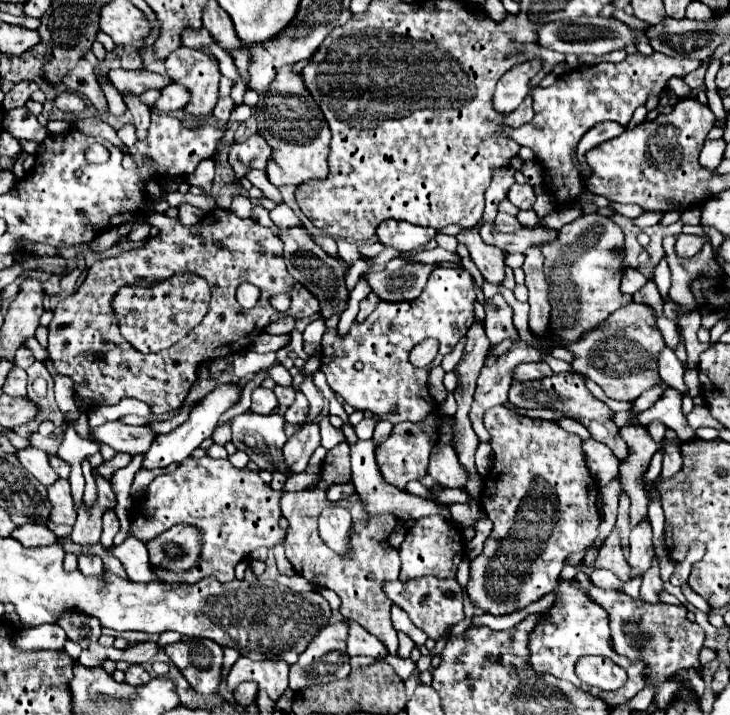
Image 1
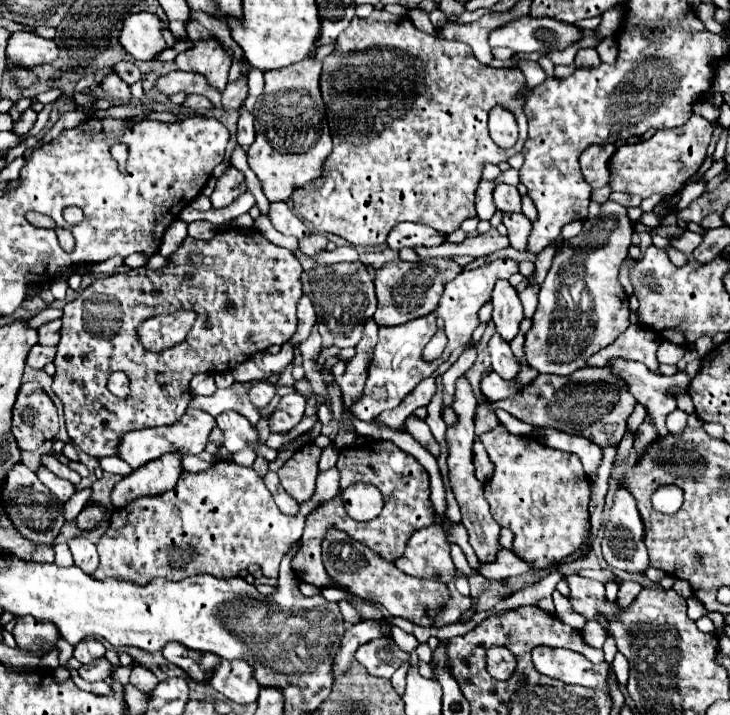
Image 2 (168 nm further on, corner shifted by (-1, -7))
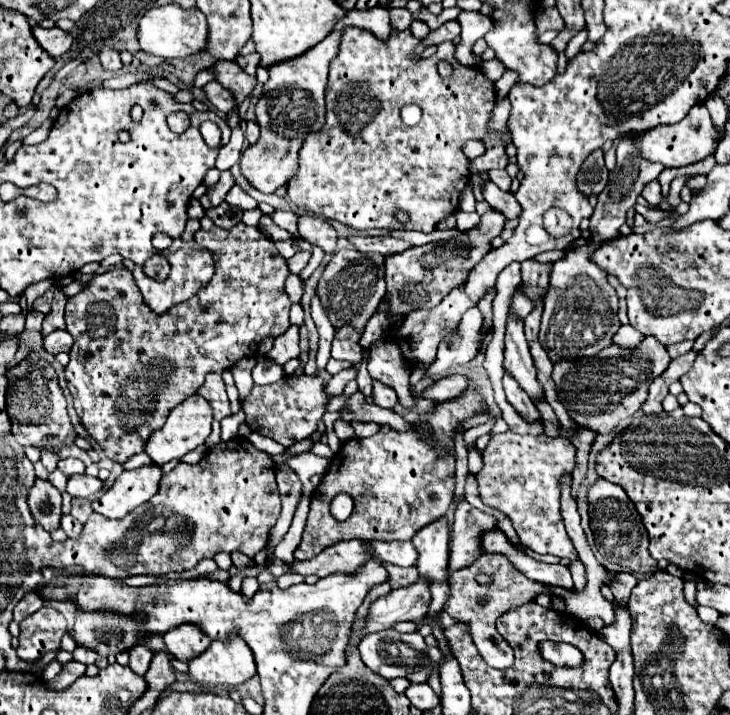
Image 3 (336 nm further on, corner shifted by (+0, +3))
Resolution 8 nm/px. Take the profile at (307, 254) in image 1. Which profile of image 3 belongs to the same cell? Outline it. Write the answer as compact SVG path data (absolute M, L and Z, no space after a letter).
M358 250L334 252L316 286L316 296L320 298L320 304L324 306L332 326L342 328L344 324L350 324L352 328L358 328L358 332L366 328L366 320L374 316L374 308L378 308L384 294L384 256Z

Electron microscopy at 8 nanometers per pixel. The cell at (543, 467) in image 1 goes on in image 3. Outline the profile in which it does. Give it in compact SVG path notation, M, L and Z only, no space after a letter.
M510 430L492 436L484 450L484 468L476 474L482 502L502 510L512 520L520 542L538 554L578 558L560 510L560 480L564 474L572 474L574 458L576 446L566 438L550 438L546 434L522 436Z

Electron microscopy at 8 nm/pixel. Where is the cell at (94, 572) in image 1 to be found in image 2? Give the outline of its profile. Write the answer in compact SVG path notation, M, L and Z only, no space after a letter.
M73 538L69 540L69 548L71 548L71 554L73 554L73 560L75 560L75 566L79 566L83 572L91 574L95 570L95 566L99 564L99 556L97 556L97 550L95 550L95 544L89 542L87 538Z

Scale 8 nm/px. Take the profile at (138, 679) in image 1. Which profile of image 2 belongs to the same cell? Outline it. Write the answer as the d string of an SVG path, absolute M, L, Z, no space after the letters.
M135 662L133 664L133 672L131 672L131 684L137 686L141 692L151 692L159 684L159 680L149 668L145 668L145 666Z

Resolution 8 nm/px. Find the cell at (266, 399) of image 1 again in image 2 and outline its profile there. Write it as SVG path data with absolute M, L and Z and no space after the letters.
M259 382L249 390L249 398L257 410L265 408L273 396L275 396L275 384L271 384L271 382Z

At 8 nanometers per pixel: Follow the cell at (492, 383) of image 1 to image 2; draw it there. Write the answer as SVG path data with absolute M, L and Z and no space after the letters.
M607 200L601 204L597 218L589 218L583 226L583 232L571 238L563 250L553 258L553 266L539 290L539 304L533 314L533 328L525 338L527 362L531 368L539 368L539 374L559 374L569 376L575 370L587 366L587 358L609 346L621 332L629 326L629 298L625 296L617 274L627 258L627 248L631 244L633 228L627 216L627 206Z

